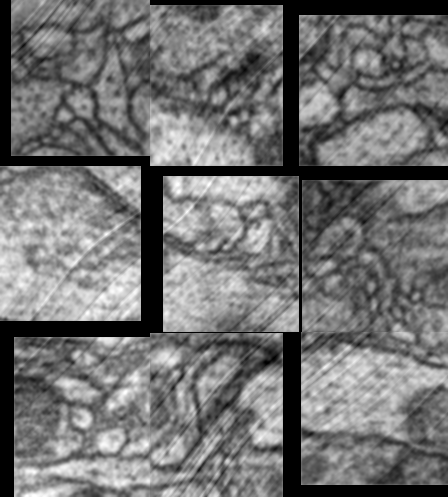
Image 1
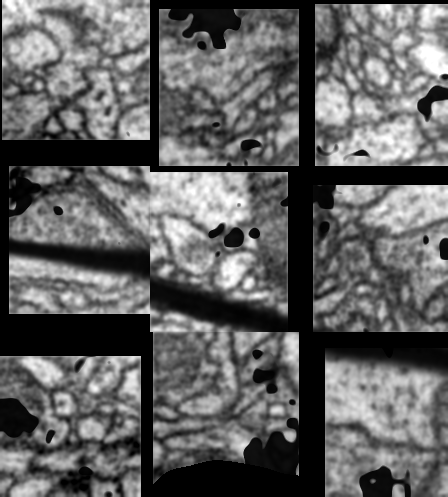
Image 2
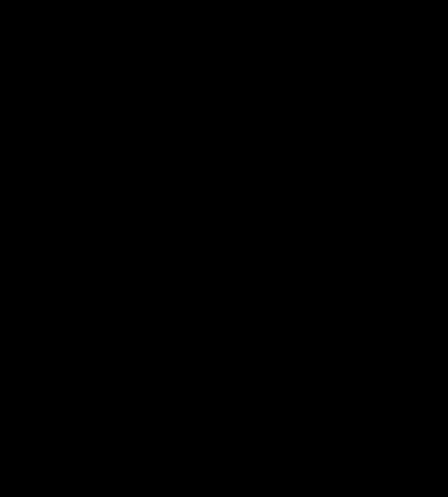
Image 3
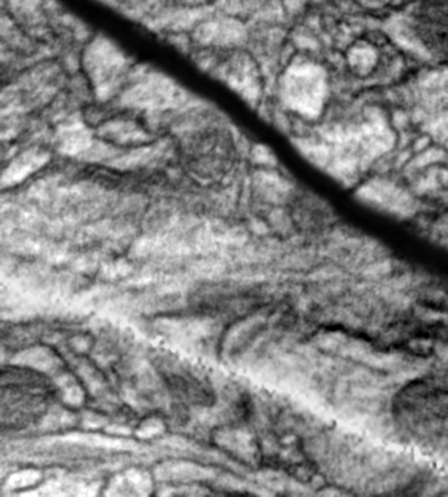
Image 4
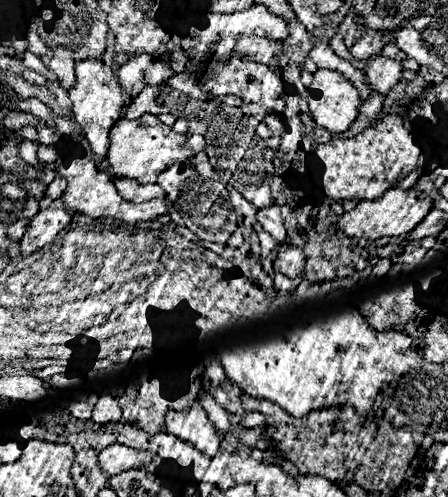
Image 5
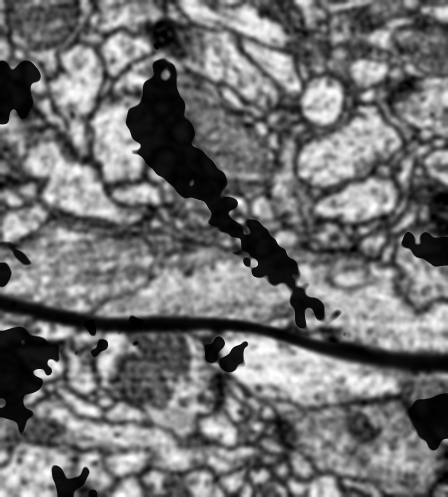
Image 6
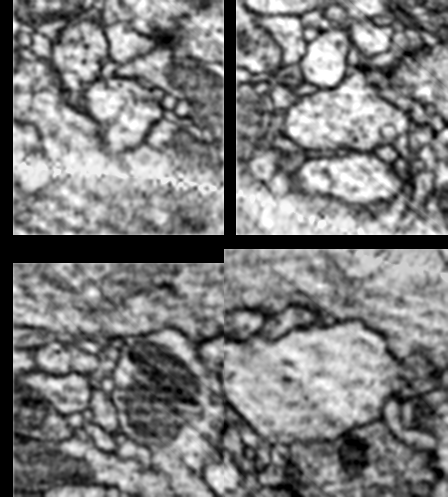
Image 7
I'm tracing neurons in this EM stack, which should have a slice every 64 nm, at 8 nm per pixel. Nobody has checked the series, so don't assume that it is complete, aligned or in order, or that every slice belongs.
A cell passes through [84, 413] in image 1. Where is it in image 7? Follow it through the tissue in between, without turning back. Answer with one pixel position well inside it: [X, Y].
[70, 395]

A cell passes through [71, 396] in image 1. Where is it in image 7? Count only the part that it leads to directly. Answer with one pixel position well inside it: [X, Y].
[17, 363]

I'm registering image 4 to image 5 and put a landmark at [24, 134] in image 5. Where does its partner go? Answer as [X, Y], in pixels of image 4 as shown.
[17, 86]

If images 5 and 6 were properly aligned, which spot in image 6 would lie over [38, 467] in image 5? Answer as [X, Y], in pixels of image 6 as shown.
[30, 470]

